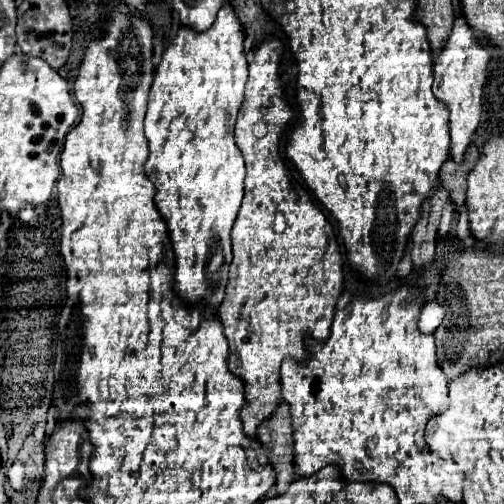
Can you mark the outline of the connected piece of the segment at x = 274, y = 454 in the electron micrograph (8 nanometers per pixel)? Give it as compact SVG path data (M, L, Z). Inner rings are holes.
M280 402L272 416L264 418L258 426L256 436L270 448L270 464L276 470L276 486L270 496L288 490L294 476L294 438L292 438L292 418L290 408Z

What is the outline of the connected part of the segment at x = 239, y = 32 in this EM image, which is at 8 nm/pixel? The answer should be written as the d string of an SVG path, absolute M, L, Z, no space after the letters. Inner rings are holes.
M230 2L222 4L214 26L204 32L180 26L166 46L156 68L148 96L148 112L144 132L150 142L146 174L156 184L156 206L168 224L168 234L176 254L174 290L188 302L202 298L218 308L228 282L228 264L232 260L230 232L244 196L244 158L234 140L236 114L244 102L244 86L248 80L248 60L244 54L244 30Z

